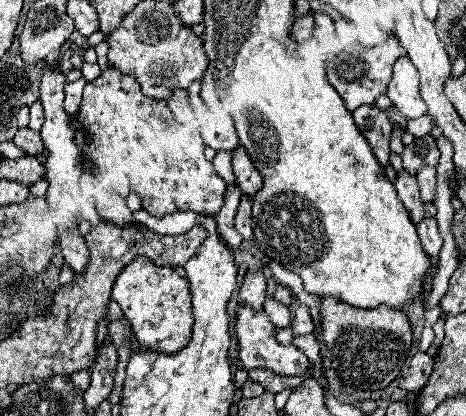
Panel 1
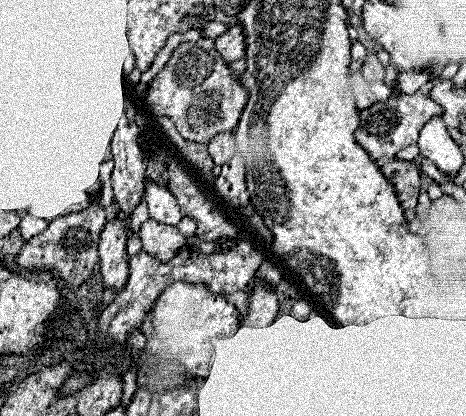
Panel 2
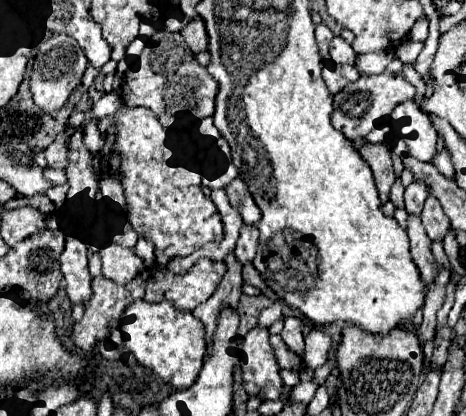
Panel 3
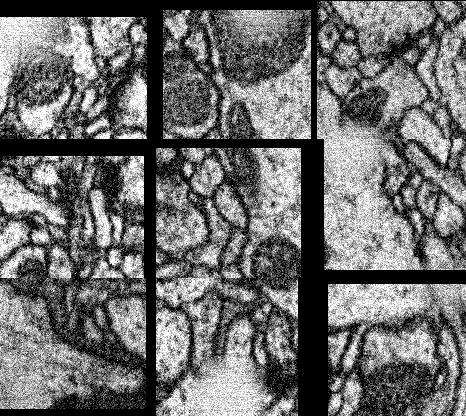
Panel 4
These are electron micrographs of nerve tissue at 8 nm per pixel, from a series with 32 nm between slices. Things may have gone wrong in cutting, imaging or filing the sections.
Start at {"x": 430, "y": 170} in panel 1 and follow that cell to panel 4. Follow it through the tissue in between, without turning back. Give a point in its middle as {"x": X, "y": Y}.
{"x": 450, "y": 219}

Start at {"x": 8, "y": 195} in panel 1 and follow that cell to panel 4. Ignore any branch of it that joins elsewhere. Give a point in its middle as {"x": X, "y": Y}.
{"x": 4, "y": 239}

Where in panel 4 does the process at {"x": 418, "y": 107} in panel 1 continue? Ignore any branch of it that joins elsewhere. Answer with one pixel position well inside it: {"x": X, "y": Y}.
{"x": 420, "y": 133}

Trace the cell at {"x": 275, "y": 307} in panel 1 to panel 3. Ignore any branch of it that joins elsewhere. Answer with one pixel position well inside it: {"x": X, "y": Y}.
{"x": 286, "y": 359}

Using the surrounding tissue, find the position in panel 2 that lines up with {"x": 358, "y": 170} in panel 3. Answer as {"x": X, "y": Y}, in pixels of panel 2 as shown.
{"x": 382, "y": 189}

